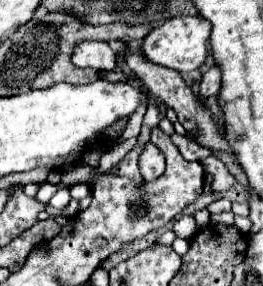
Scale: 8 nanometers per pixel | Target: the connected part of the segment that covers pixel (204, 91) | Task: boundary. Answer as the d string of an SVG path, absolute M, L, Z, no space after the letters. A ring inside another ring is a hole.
M211 66L211 68L203 74L203 78L201 78L201 82L199 82L197 98L203 102L205 98L217 94L219 88L221 88L221 72L219 72L217 66Z

